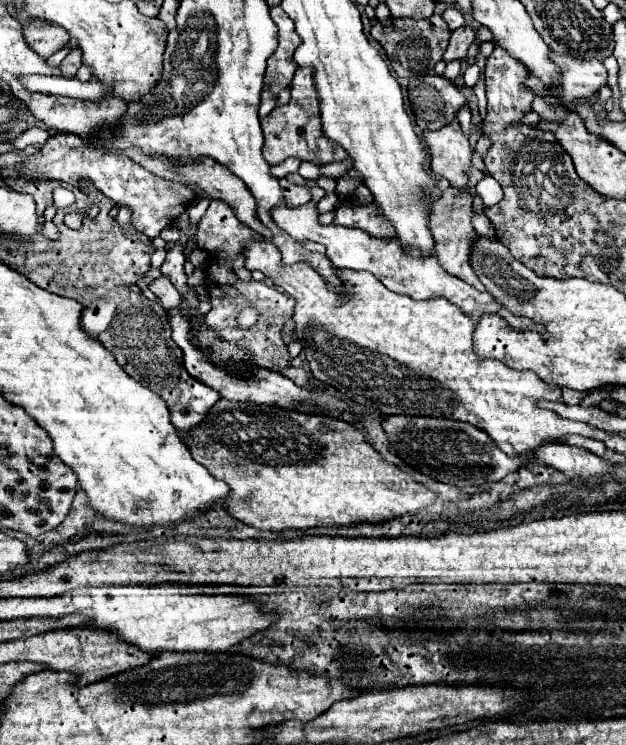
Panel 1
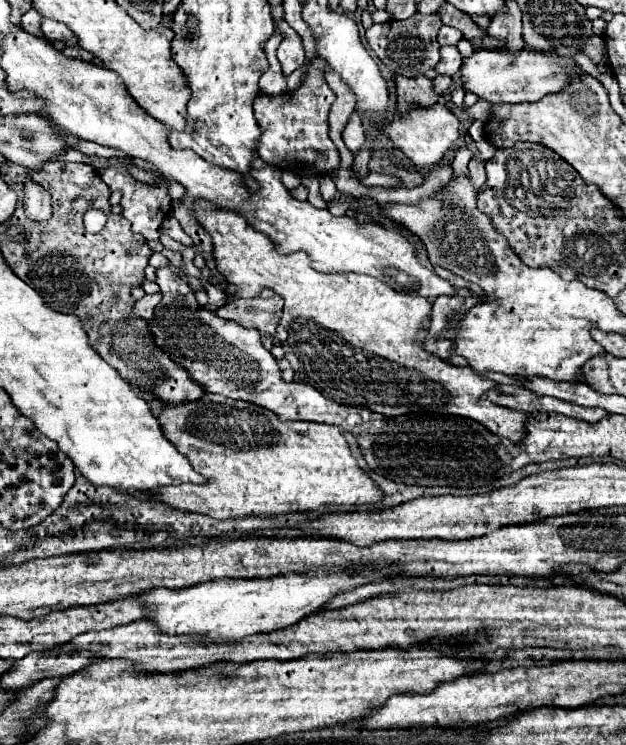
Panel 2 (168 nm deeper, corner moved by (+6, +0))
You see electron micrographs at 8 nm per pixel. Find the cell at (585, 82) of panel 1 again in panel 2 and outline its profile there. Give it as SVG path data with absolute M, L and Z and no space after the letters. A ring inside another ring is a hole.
M474 50L472 56L462 60L460 78L466 92L474 92L478 98L490 104L518 104L518 102L536 102L550 92L560 92L568 82L568 70L576 68L572 58L550 56L548 52L522 50L518 56L506 56L506 52Z

